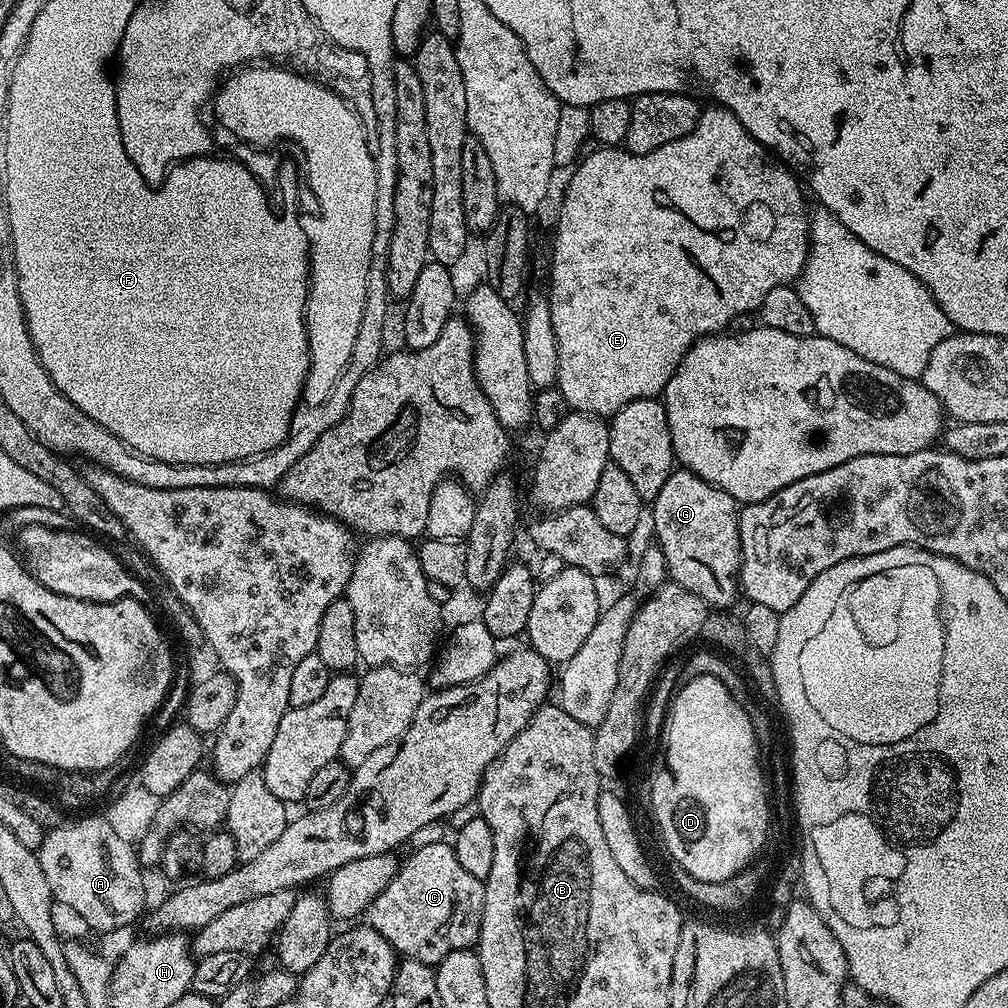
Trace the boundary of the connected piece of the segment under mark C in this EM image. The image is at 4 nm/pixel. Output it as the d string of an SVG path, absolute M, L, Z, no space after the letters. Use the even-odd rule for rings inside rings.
M451 843L412 848L409 853L403 857L398 874L390 878L390 886L368 907L366 924L378 930L401 957L435 966L446 954L472 948L479 941L484 881L459 864Z

